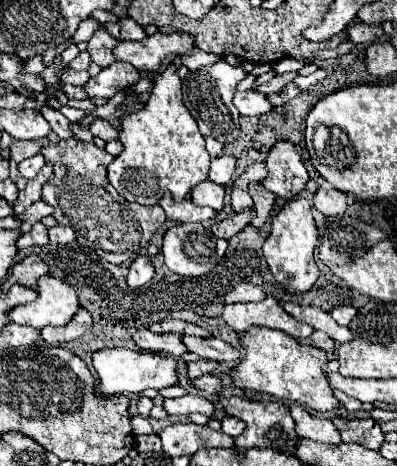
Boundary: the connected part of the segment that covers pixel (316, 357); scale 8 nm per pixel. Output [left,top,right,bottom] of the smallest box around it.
[233,326,339,412]

